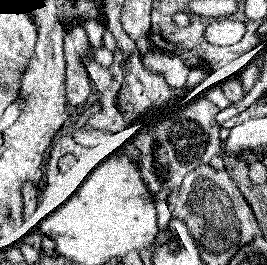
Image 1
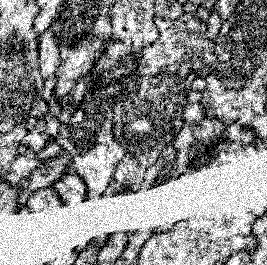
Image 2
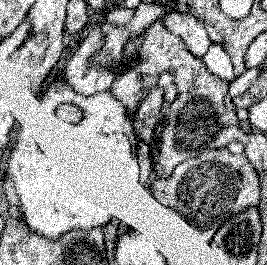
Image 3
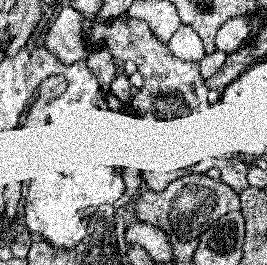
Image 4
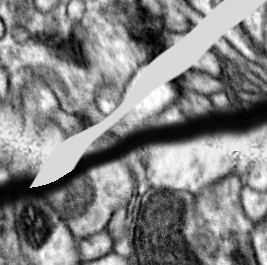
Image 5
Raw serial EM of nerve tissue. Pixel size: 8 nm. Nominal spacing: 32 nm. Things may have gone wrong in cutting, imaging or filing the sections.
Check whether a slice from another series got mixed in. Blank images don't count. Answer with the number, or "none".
2

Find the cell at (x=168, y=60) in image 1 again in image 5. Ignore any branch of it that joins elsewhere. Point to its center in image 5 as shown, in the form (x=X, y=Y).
(x=106, y=103)

